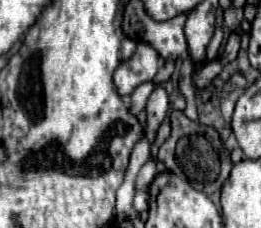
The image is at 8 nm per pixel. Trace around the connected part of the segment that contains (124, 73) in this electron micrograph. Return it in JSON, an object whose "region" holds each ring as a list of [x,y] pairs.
{"region":[[[139,43],[133,57],[121,61],[113,73],[117,93],[121,97],[131,95],[141,83],[153,81],[157,69],[159,69],[159,55],[155,53],[155,49],[147,43]]]}

